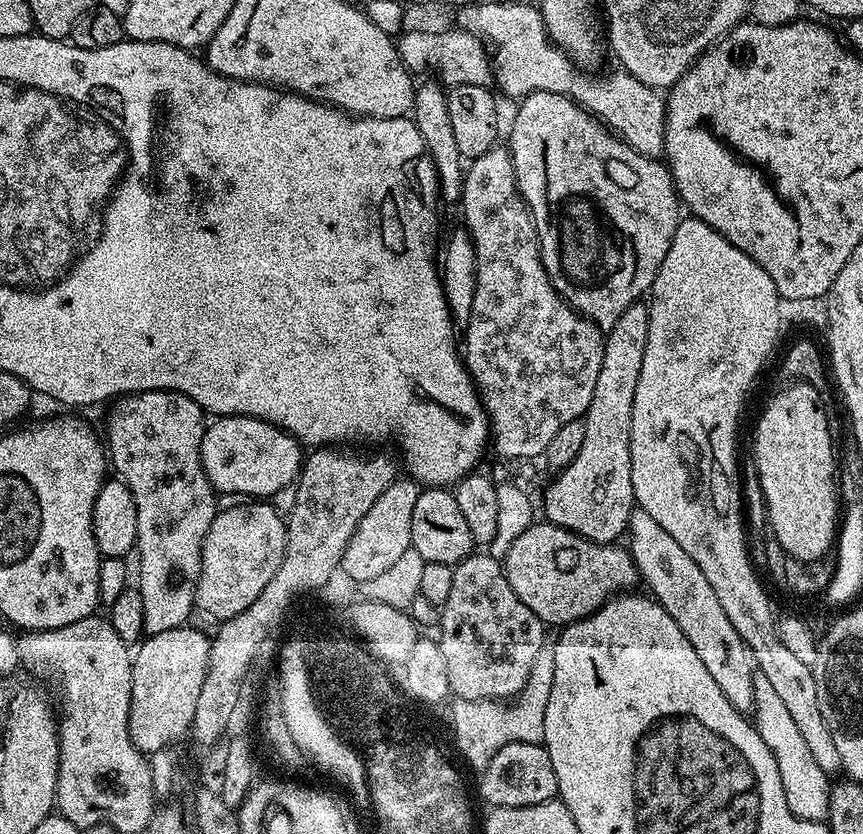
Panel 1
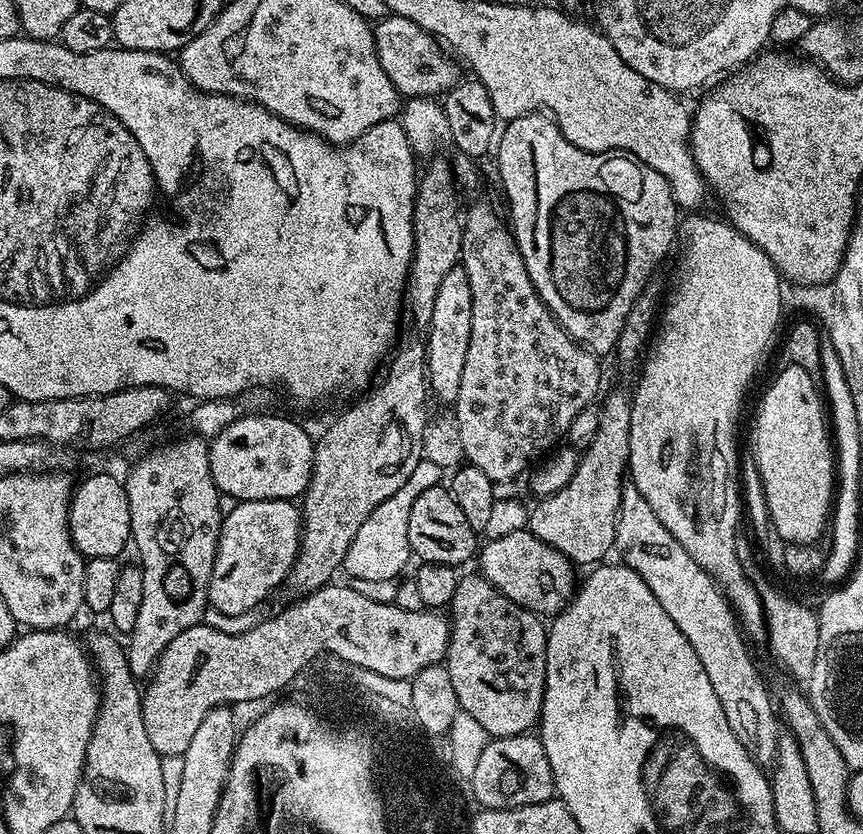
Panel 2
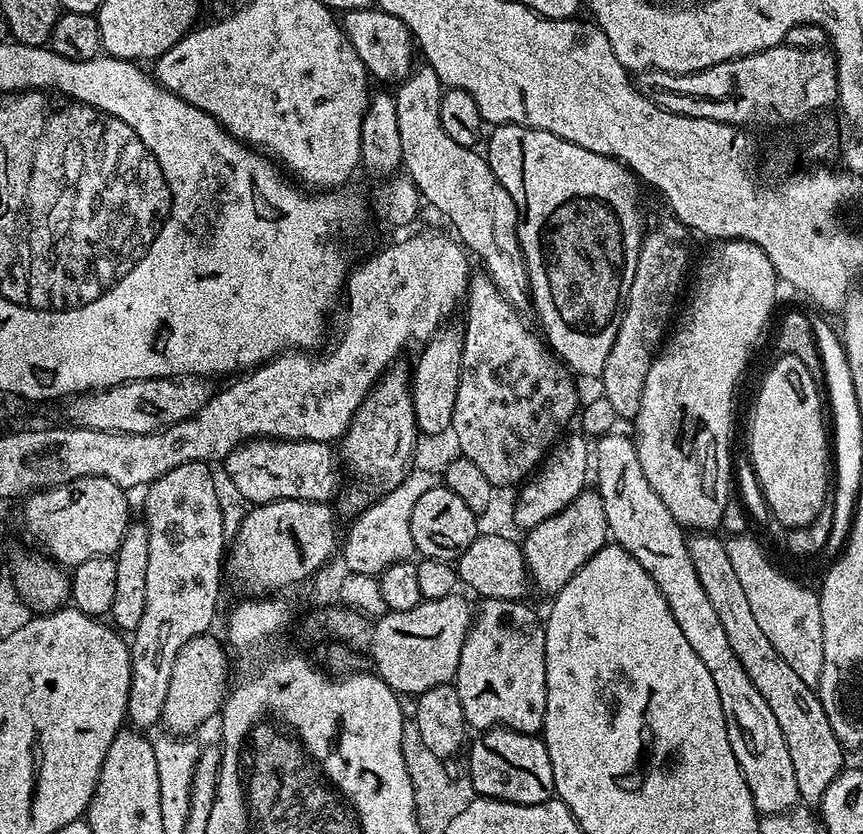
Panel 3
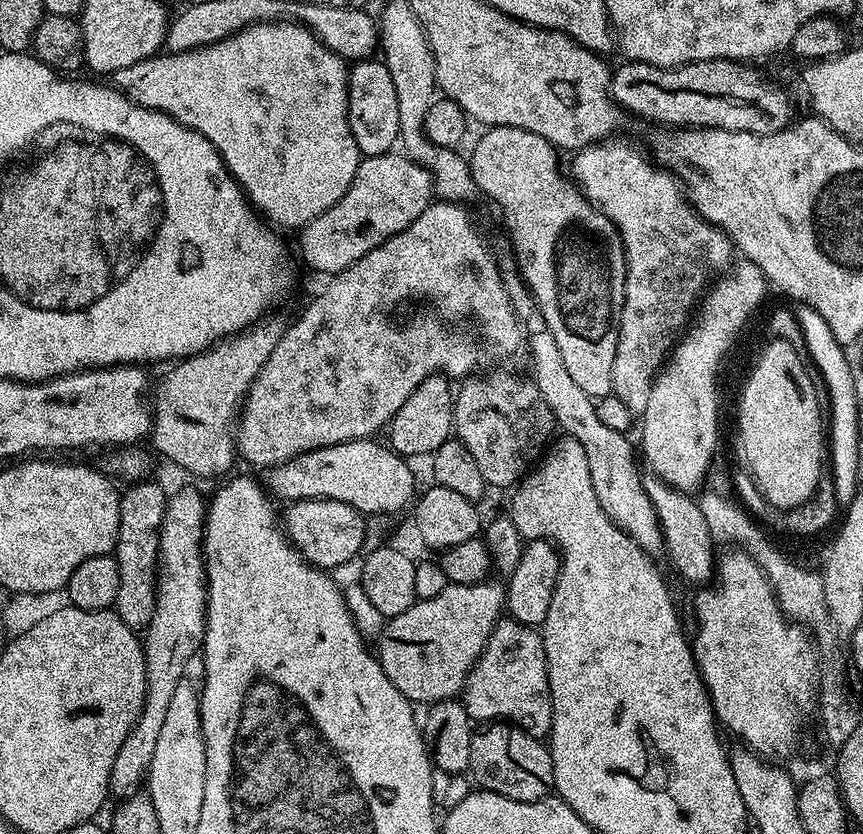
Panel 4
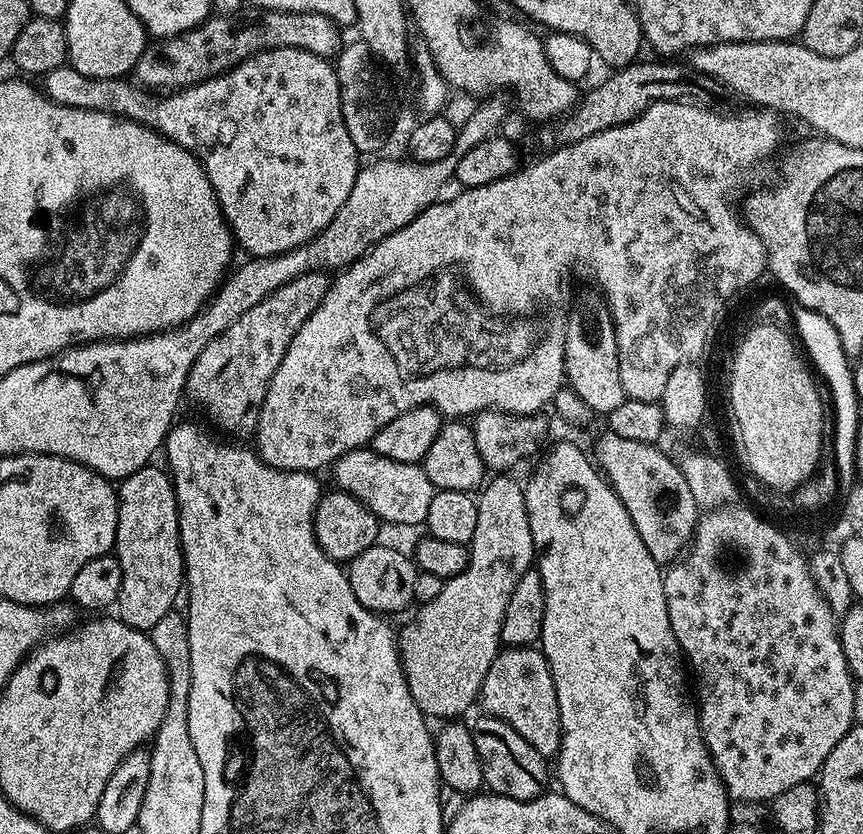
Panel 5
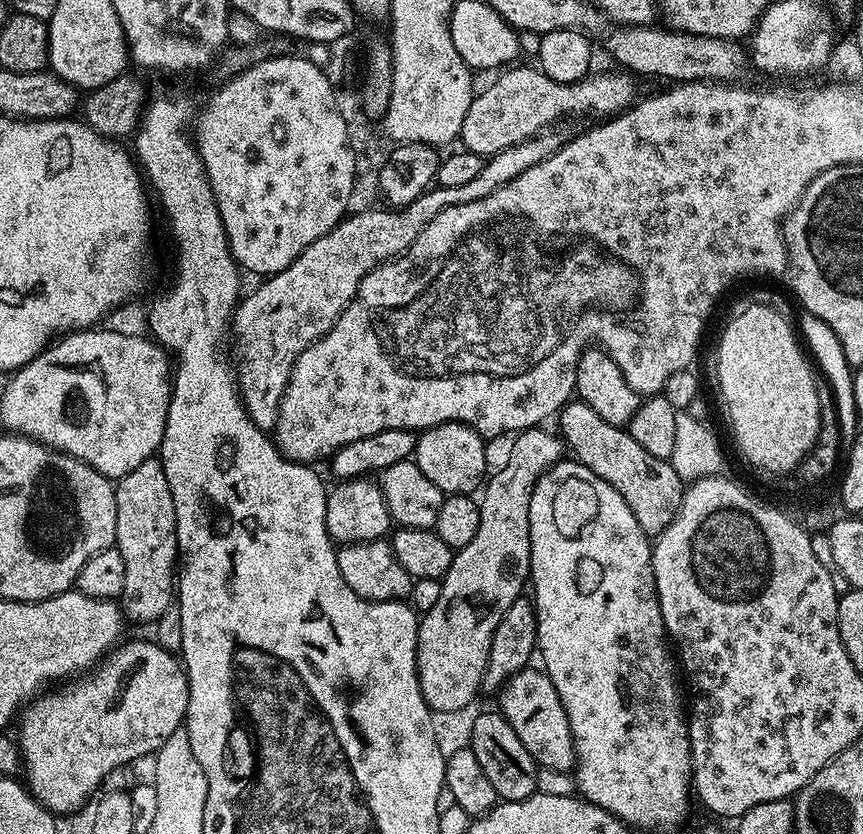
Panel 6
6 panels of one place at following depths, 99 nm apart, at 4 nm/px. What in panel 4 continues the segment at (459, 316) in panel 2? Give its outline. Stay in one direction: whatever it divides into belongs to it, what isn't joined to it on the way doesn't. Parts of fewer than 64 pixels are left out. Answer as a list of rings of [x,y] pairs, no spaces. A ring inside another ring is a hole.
[[[443,374],[428,376],[402,402],[398,414],[394,414],[386,425],[386,443],[399,456],[412,454],[432,454],[442,446],[454,432],[454,388],[451,388],[449,377]]]

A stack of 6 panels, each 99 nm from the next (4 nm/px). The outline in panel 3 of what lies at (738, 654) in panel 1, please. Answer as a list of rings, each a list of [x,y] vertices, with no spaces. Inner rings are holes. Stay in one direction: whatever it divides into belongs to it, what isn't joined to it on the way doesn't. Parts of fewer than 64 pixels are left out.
[[[616,435],[601,436],[594,444],[594,476],[596,472],[594,488],[602,498],[602,506],[606,506],[608,535],[636,559],[638,566],[642,566],[642,570],[646,570],[650,578],[654,578],[654,586],[662,590],[662,598],[666,598],[670,606],[670,614],[674,614],[674,622],[678,622],[686,642],[690,642],[694,654],[698,654],[698,658],[702,658],[702,662],[706,665],[706,670],[710,670],[710,678],[714,678],[714,686],[718,686],[718,702],[722,702],[722,714],[726,722],[730,750],[734,750],[734,758],[738,758],[740,772],[746,778],[746,786],[750,786],[750,794],[754,798],[757,813],[772,816],[787,812],[797,806],[800,795],[798,781],[794,779],[794,766],[790,763],[790,750],[786,750],[786,738],[782,738],[782,729],[778,727],[778,722],[774,719],[766,698],[758,694],[758,686],[754,686],[750,674],[742,670],[742,662],[738,662],[738,654],[730,650],[726,630],[722,630],[722,622],[718,622],[718,614],[710,603],[710,598],[706,598],[706,590],[702,590],[702,582],[698,582],[694,562],[690,562],[685,529],[681,528],[674,514],[666,510],[666,502],[662,502],[662,498],[654,494],[654,486],[646,482],[646,474],[642,474],[642,462],[638,462],[638,450],[633,437]]]

